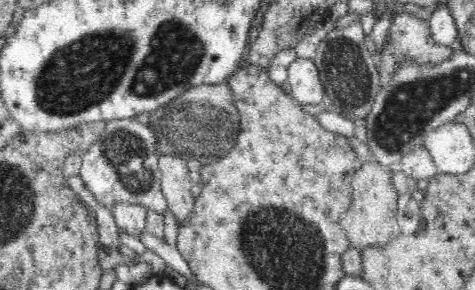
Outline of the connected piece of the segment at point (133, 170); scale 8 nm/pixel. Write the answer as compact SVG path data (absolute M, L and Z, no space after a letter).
M135 118L106 122L99 138L82 152L79 170L79 178L93 194L97 204L109 210L119 204L140 205L155 210L161 216L168 214L167 202L161 190L157 136L152 125L141 124Z

